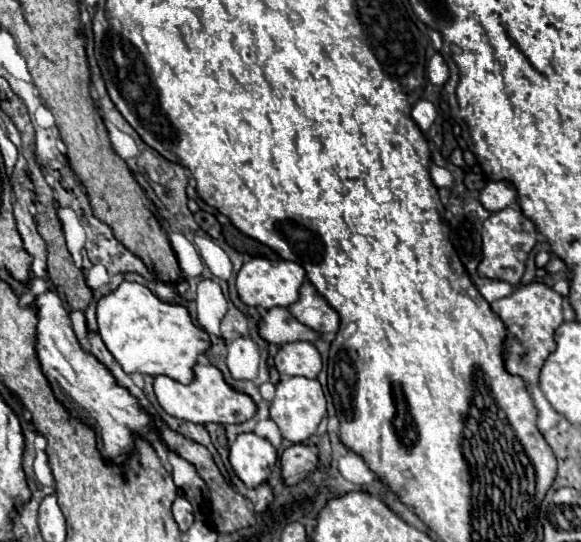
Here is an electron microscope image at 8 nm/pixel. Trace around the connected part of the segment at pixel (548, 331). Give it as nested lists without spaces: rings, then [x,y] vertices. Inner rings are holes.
[[[532,282],[532,284],[518,286],[510,296],[504,296],[490,304],[490,308],[500,316],[500,320],[506,326],[506,332],[508,332],[506,340],[502,344],[504,368],[506,368],[506,372],[520,376],[528,384],[528,390],[538,386],[540,370],[542,370],[546,358],[556,350],[554,332],[564,322],[562,302],[564,302],[564,298],[554,288],[550,288],[544,282]]]

